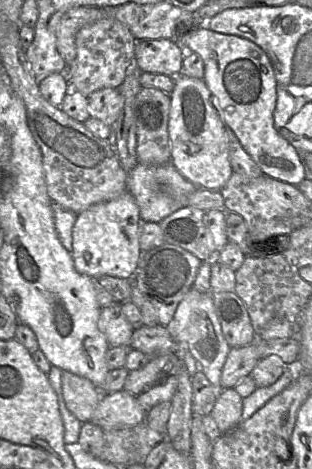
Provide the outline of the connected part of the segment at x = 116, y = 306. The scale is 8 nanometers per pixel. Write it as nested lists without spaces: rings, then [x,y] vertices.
[[[113,303],[101,308],[98,329],[105,336],[110,347],[130,348],[133,327],[121,310],[122,303]]]

